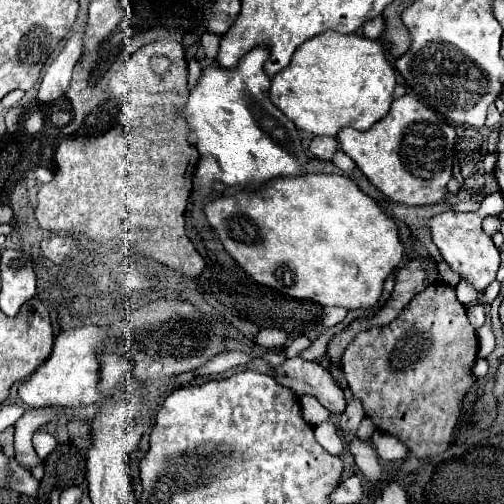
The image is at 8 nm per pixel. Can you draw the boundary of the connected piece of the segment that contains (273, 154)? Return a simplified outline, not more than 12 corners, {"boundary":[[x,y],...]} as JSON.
{"boundary":[[267,47],[207,67],[185,105],[211,183],[303,175],[299,131],[269,99]]}

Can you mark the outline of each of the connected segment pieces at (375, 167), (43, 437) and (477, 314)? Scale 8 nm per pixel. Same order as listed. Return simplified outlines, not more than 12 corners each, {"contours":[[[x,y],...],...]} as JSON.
{"contours":[[[413,95],[337,141],[383,195],[439,203],[455,127]],[[45,431],[33,435],[39,459],[45,459],[55,449],[55,439]],[[467,307],[469,323],[479,329],[485,323],[483,307]]]}

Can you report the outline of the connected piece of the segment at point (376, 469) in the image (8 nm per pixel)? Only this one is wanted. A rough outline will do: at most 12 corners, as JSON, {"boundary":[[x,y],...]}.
{"boundary":[[371,439],[349,441],[357,469],[381,481],[381,465]]}

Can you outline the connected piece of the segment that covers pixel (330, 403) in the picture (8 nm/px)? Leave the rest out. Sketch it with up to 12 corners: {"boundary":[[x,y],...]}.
{"boundary":[[315,361],[273,367],[279,385],[315,397],[333,415],[345,411],[341,387]]}

